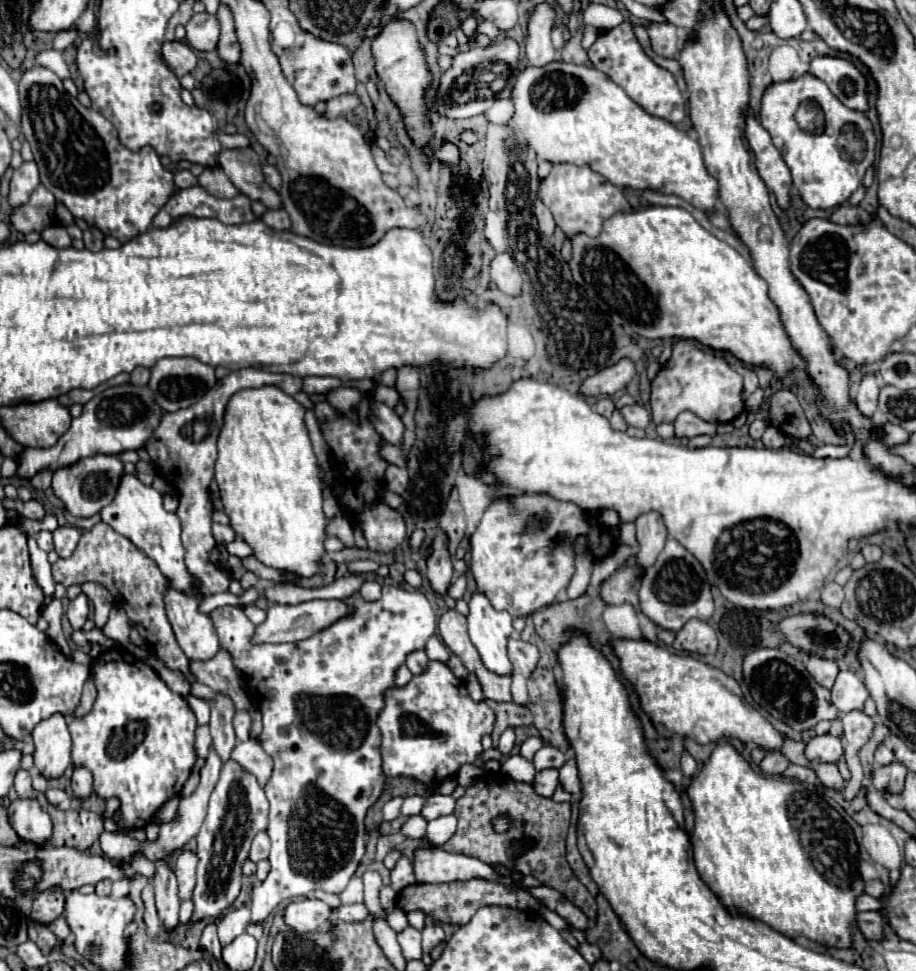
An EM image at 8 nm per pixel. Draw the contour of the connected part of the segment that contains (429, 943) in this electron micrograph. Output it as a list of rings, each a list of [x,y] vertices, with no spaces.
[[[427,924],[423,928],[423,950],[425,952],[433,950],[441,940],[445,940],[445,932],[439,924]]]

